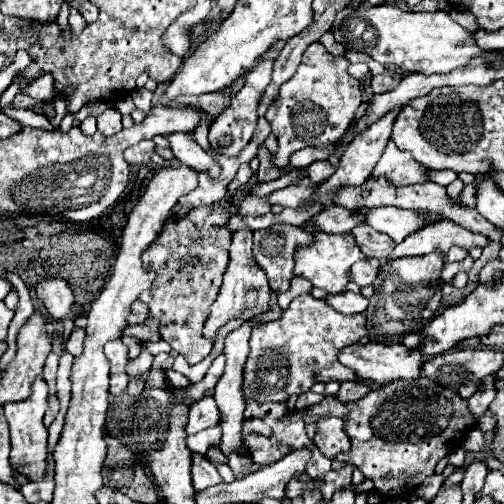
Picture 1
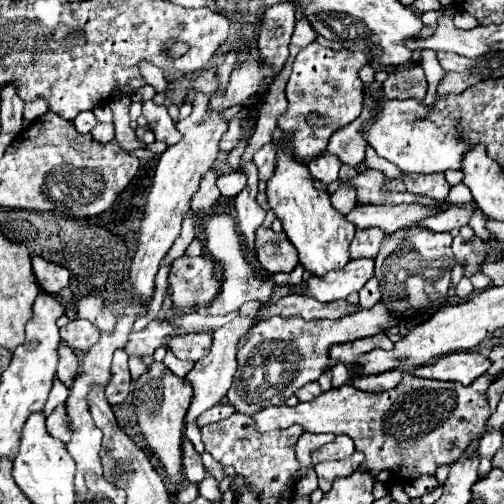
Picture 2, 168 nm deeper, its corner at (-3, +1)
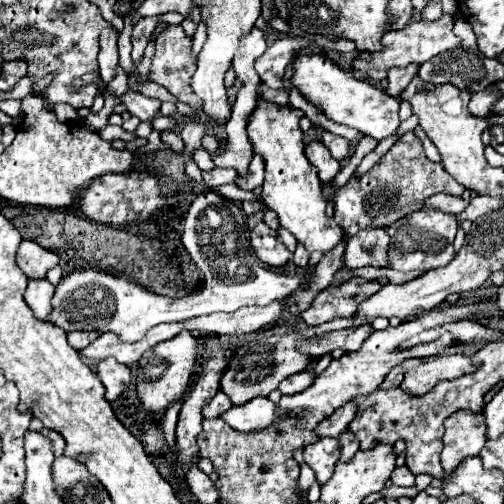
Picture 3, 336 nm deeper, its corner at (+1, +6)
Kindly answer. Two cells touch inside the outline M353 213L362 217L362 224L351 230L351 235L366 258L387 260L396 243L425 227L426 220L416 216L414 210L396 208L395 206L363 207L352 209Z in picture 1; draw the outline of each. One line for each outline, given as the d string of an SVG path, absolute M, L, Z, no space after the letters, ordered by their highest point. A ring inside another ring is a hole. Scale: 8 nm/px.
M395 206L363 207L352 211L362 217L362 224L390 236L396 243L418 232L426 224L426 220L416 216L414 210Z
M361 224L353 228L350 233L362 255L366 258L377 258L378 260L387 260L388 255L393 250L396 242L390 236L382 232L377 232L368 224Z

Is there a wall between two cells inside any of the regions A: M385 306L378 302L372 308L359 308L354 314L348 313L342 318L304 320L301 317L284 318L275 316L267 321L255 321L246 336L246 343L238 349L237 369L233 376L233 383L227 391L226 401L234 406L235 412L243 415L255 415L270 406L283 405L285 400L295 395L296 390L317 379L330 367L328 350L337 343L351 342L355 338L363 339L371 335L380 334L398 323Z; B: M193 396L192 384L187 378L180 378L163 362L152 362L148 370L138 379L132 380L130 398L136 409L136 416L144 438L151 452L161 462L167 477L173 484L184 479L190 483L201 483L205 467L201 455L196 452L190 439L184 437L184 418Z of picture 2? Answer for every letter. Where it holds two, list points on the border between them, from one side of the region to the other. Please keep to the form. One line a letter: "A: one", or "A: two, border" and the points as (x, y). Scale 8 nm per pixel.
A: one
B: two, border (183, 435), (181, 439), (180, 463), (182, 474), (185, 478)

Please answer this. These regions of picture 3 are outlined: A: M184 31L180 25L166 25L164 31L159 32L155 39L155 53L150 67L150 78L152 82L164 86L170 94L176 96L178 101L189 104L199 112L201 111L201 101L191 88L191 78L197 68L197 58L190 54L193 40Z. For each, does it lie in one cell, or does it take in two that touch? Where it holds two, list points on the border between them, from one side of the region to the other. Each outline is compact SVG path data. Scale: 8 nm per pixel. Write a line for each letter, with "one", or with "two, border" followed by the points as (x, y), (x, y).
A: one

